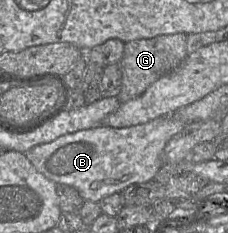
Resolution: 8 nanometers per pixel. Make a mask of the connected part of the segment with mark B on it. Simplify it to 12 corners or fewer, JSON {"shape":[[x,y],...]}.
{"shape":[[101,124],[25,154],[99,203],[152,180],[185,126]]}

